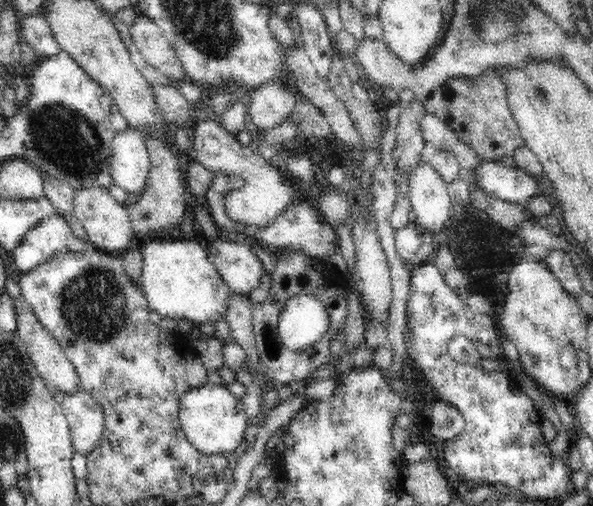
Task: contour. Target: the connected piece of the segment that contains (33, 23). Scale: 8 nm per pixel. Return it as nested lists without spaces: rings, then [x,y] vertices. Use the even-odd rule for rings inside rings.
[[[37,16],[21,17],[22,40],[35,49],[36,57],[53,59],[61,53],[51,25],[45,18]]]

